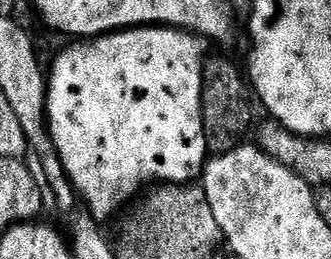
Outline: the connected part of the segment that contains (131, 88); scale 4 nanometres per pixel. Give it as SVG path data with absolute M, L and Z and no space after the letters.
M168 26L126 28L94 37L92 40L78 41L73 44L77 46L67 47L54 60L53 67L48 67L45 117L49 120L49 135L84 209L88 210L96 219L104 220L104 218L111 217L113 213L116 215L122 208L128 207L142 193L141 185L144 182L153 182L149 184L189 184L196 179L193 178L196 174L198 177L204 171L207 147L205 145L205 125L201 119L201 91L203 89L203 59L206 54L204 48L201 47L200 40L196 38L197 36L196 33Z

